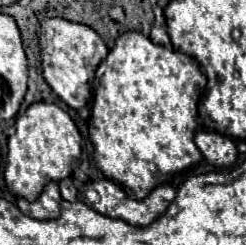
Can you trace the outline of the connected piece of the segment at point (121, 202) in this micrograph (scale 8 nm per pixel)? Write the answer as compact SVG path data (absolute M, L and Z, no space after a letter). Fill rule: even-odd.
M101 179L85 185L85 189L81 189L81 199L101 215L123 219L127 223L135 223L137 227L147 227L147 223L153 223L159 215L163 215L163 211L167 211L171 199L175 199L175 189L173 185L165 183L155 187L155 191L151 191L145 199L135 201L127 197L123 187L117 183Z

